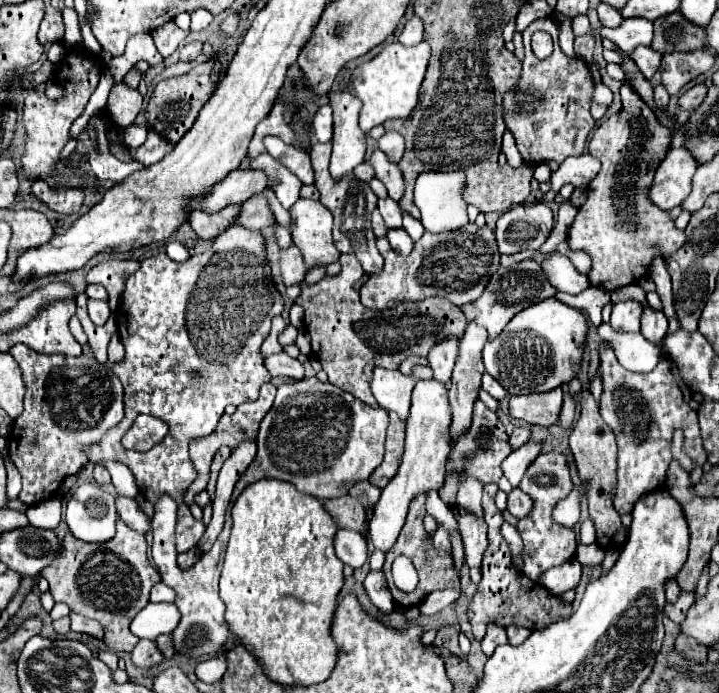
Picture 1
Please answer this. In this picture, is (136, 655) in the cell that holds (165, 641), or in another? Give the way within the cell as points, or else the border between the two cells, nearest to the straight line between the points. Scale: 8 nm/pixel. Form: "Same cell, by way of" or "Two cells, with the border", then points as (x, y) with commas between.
Two cells, with the border (154, 640), (154, 642), (157, 644), (157, 647), (161, 650), (161, 653), (163, 654), (164, 658)

